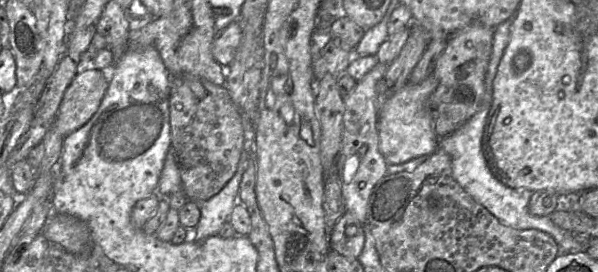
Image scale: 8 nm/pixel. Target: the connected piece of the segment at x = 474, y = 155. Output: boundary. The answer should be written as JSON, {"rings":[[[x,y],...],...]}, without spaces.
{"rings":[[[510,17],[494,29],[492,53],[485,77],[485,96],[483,109],[474,114],[463,126],[452,134],[440,138],[438,148],[444,150],[452,161],[452,172],[454,179],[461,187],[478,203],[483,205],[503,225],[515,229],[537,229],[551,235],[559,246],[560,253],[573,253],[580,251],[582,241],[579,235],[560,228],[550,216],[535,216],[529,212],[528,204],[533,194],[528,189],[514,189],[504,185],[490,170],[482,148],[482,137],[488,120],[488,114],[492,104],[493,81],[498,65],[507,47],[511,26],[514,17]]]}

